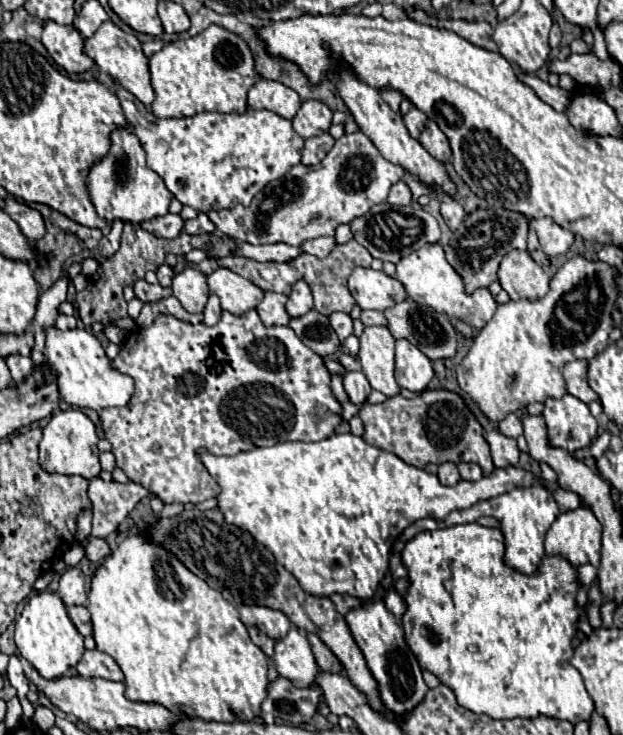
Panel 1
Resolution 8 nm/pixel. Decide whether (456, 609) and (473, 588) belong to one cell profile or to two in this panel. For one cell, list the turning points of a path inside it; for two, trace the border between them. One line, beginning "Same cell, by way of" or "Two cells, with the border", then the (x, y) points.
Same cell, by way of (457, 609), (458, 596)

